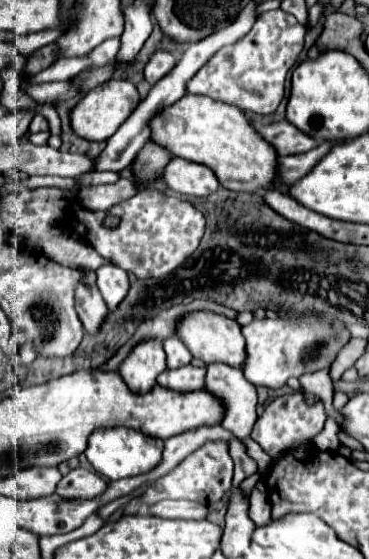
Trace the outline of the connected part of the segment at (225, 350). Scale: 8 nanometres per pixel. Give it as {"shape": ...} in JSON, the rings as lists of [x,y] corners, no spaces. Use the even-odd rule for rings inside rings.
{"shape":[[[212,311],[186,313],[176,323],[176,337],[188,347],[192,357],[202,359],[204,363],[230,363],[232,367],[240,367],[244,361],[244,337],[240,333],[240,325],[224,315]]]}

